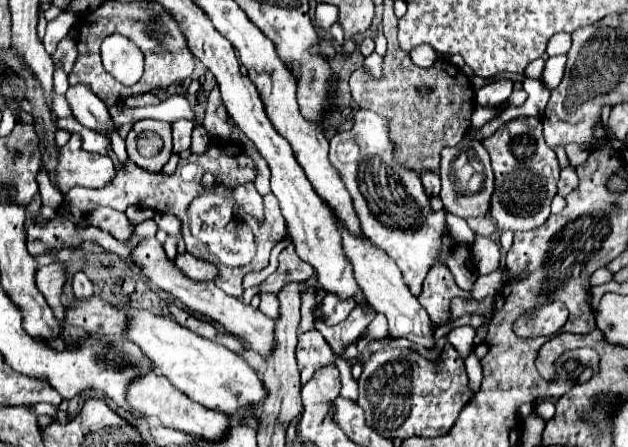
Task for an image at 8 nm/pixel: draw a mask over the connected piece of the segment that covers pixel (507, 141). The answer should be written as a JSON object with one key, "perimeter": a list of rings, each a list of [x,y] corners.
{"perimeter":[[[516,117],[502,125],[492,137],[484,141],[490,153],[492,169],[496,175],[496,189],[492,195],[490,215],[498,229],[506,231],[530,231],[540,227],[550,215],[550,203],[556,195],[558,183],[558,159],[556,153],[544,143],[542,121],[538,117]]]}

